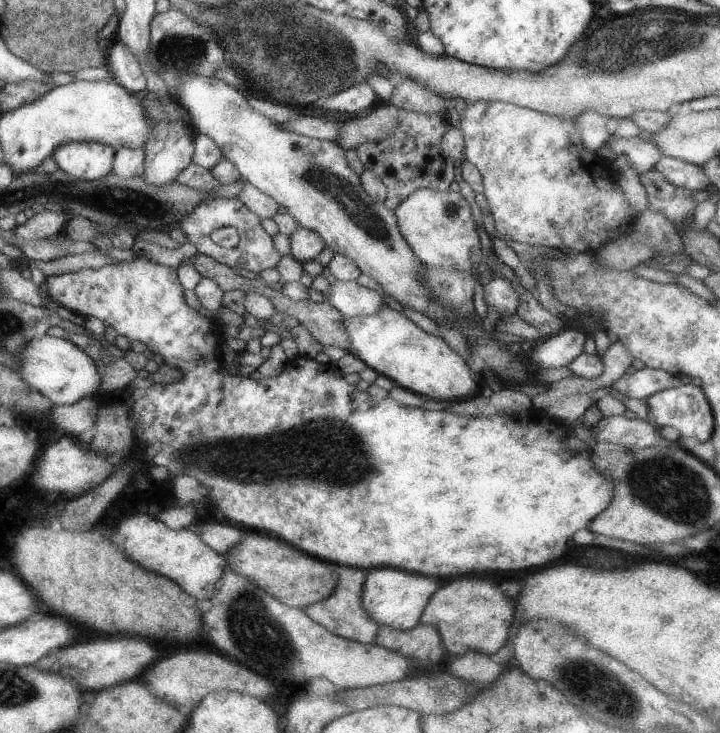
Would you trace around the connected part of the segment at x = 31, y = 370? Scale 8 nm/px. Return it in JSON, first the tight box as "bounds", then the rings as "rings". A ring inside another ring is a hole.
{"bounds":[18,335,101,405],"rings":[[[43,335],[26,342],[18,356],[18,375],[54,405],[70,405],[81,397],[101,393],[100,376],[93,360],[67,338]]]}

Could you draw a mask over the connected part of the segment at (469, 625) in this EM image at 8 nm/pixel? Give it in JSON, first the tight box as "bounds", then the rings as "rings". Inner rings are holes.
{"bounds":[419,576,515,656],"rings":[[[461,576],[461,578],[453,578],[447,584],[435,590],[429,597],[423,612],[421,613],[419,623],[422,625],[429,625],[435,628],[440,634],[444,650],[448,654],[455,654],[455,656],[465,655],[467,651],[475,651],[490,655],[507,640],[509,634],[509,626],[515,620],[515,599],[506,597],[498,589],[497,585],[493,584],[491,580],[485,578],[469,578],[469,576]]]}

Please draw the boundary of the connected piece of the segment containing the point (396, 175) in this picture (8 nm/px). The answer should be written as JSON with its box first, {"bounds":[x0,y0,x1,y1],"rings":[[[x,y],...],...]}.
{"bounds":[354,111,455,198],"rings":[[[403,111],[392,135],[376,143],[357,145],[354,152],[364,168],[373,171],[385,185],[388,196],[407,198],[414,190],[446,191],[455,180],[455,163],[442,149],[441,137],[451,126],[435,113]]]}

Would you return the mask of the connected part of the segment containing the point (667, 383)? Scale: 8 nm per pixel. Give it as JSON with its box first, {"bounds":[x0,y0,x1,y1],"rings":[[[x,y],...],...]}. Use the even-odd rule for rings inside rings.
{"bounds":[610,367,684,400],"rings":[[[644,367],[633,374],[623,374],[614,380],[610,387],[629,398],[643,400],[652,394],[678,387],[683,383],[684,379],[661,369]]]}

